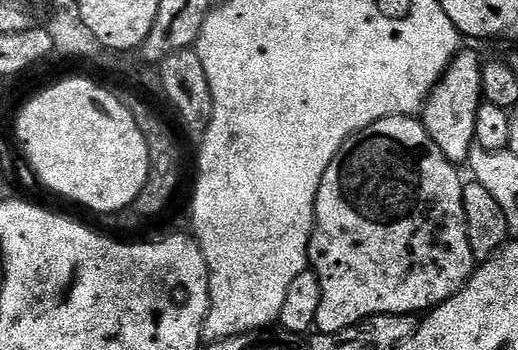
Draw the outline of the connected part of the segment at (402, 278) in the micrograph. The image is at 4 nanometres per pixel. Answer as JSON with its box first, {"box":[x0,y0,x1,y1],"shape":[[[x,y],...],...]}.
{"box":[308,116,478,332],"shape":[[[415,116],[378,119],[370,123],[370,127],[346,139],[346,143],[342,143],[338,155],[334,155],[330,167],[326,167],[326,175],[322,175],[322,183],[316,196],[316,224],[312,227],[312,241],[308,244],[310,269],[318,275],[318,283],[322,287],[322,303],[318,303],[315,324],[319,332],[342,331],[379,313],[423,314],[453,297],[472,278],[478,265],[478,258],[470,247],[470,235],[466,231],[466,211],[462,203],[465,182],[460,181],[460,172],[461,170],[453,165],[450,159],[446,159],[446,155],[442,155],[438,143],[434,143],[434,139],[426,131],[423,120]]]}

